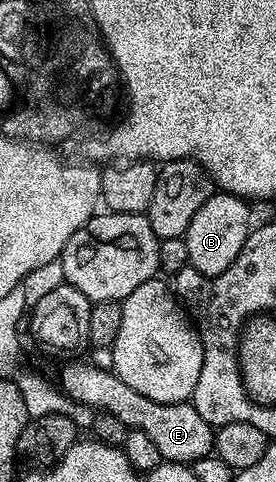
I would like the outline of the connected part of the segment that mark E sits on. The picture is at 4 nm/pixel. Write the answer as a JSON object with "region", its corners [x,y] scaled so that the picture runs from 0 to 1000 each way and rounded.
{"region":[[[286,747],[246,749],[257,753],[221,772],[214,801],[228,815],[301,842],[417,863],[464,890],[522,896],[565,923],[594,956],[703,963],[710,954],[746,950],[775,936],[775,886],[732,871],[725,857],[688,834],[598,840],[576,832],[547,832],[471,805],[467,797],[453,797],[413,770],[272,749]]]}

